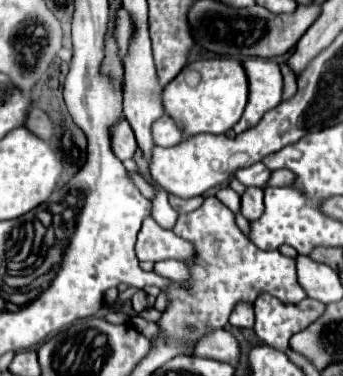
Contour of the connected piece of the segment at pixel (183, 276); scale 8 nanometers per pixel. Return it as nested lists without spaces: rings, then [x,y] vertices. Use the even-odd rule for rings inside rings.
[[[163,260],[163,262],[155,264],[153,272],[163,278],[169,278],[169,280],[187,280],[187,268],[179,260]]]

